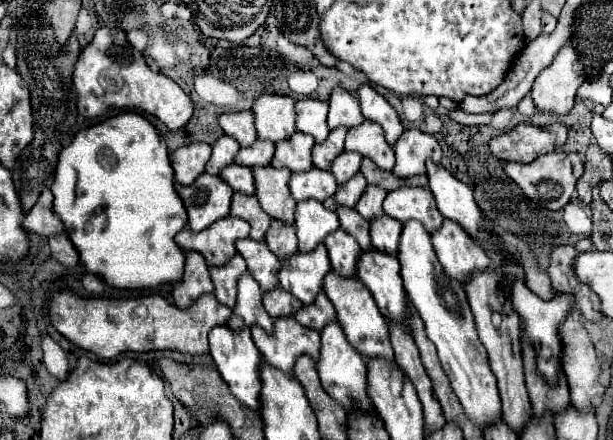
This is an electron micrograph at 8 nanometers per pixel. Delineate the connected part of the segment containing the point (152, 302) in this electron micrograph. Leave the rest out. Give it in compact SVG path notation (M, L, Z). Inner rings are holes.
M69 291L57 293L51 301L51 321L55 329L71 343L103 357L111 359L125 351L159 351L175 349L189 355L209 353L209 333L217 325L227 325L231 309L221 307L213 295L205 295L193 303L193 309L177 309L169 305L161 295L147 295L137 299L79 299Z

